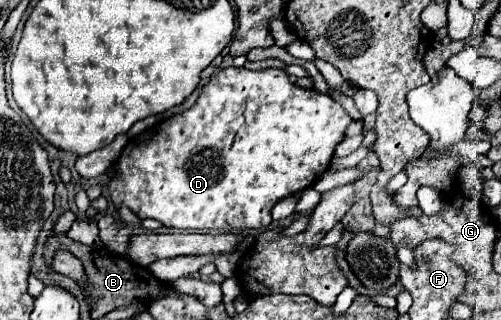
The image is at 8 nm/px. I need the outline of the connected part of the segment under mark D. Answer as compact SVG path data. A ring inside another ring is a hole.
M225 68L219 70L207 86L203 86L203 92L195 106L185 110L179 116L173 116L169 120L163 120L155 124L153 128L145 130L137 138L129 140L123 148L119 160L117 160L117 176L109 182L109 194L111 202L115 206L127 206L131 208L139 218L153 218L159 220L167 228L179 228L179 230L259 230L267 228L271 224L271 208L285 196L299 194L305 188L313 186L327 170L335 152L335 146L345 138L345 128L351 124L351 118L341 108L339 102L335 102L329 94L321 94L313 88L299 88L297 84L289 82L289 76L281 68L267 68L267 70L247 70L247 68Z

